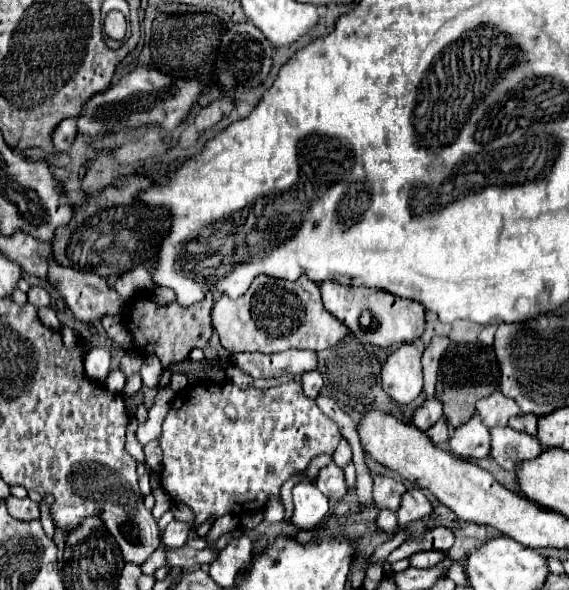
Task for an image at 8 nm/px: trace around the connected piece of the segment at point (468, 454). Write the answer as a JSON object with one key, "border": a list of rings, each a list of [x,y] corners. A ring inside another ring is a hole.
{"border":[[[473,416],[467,424],[455,430],[451,442],[451,452],[461,458],[487,458],[491,452],[491,434],[483,424],[481,416]]]}

